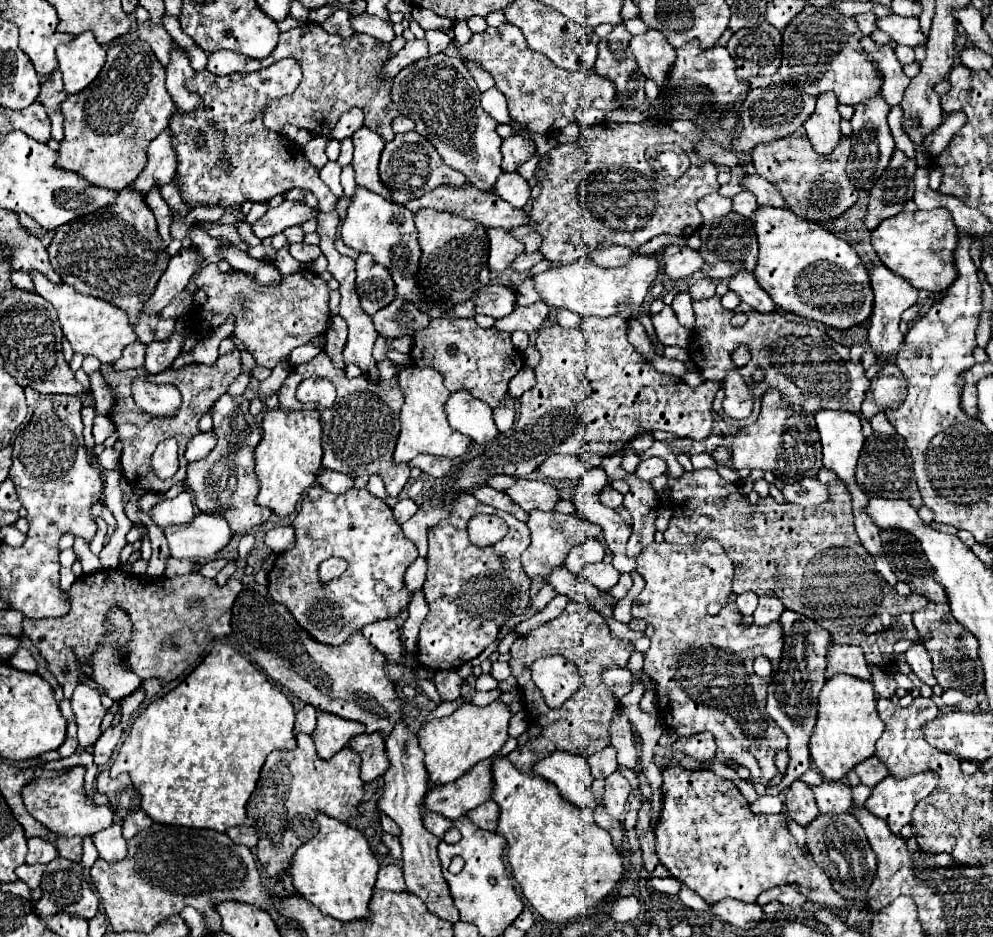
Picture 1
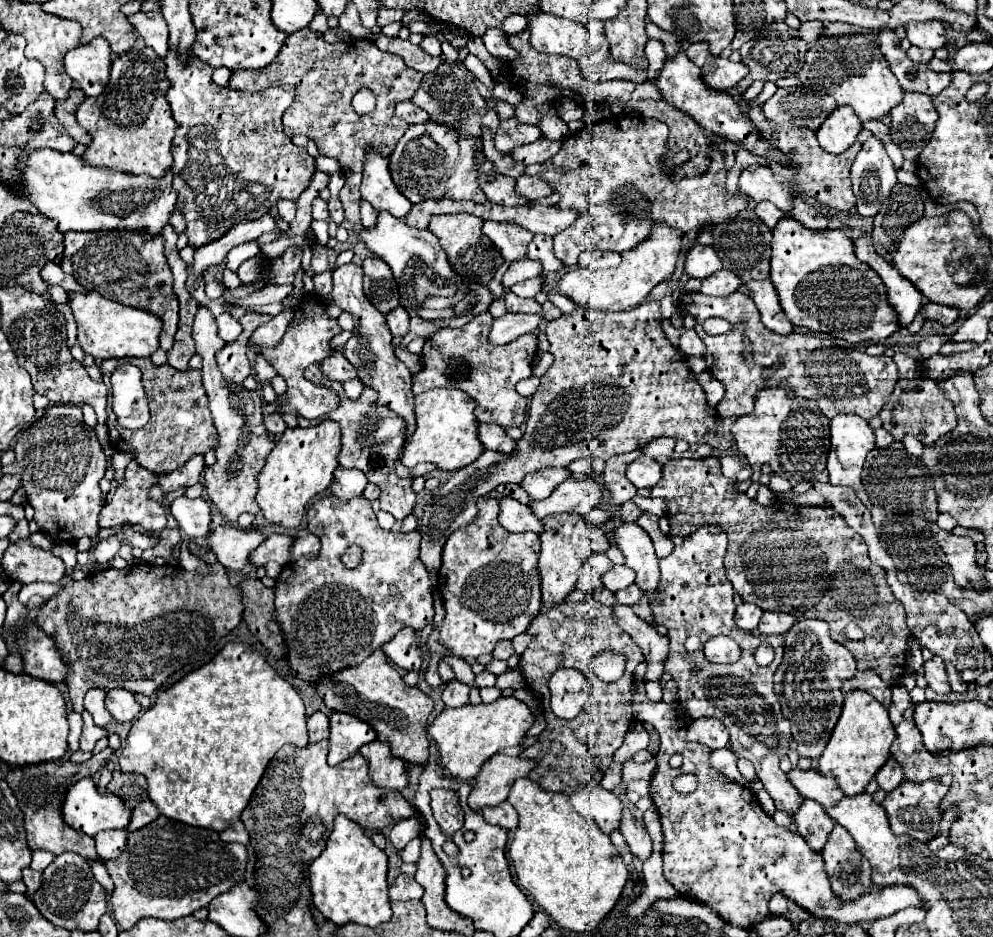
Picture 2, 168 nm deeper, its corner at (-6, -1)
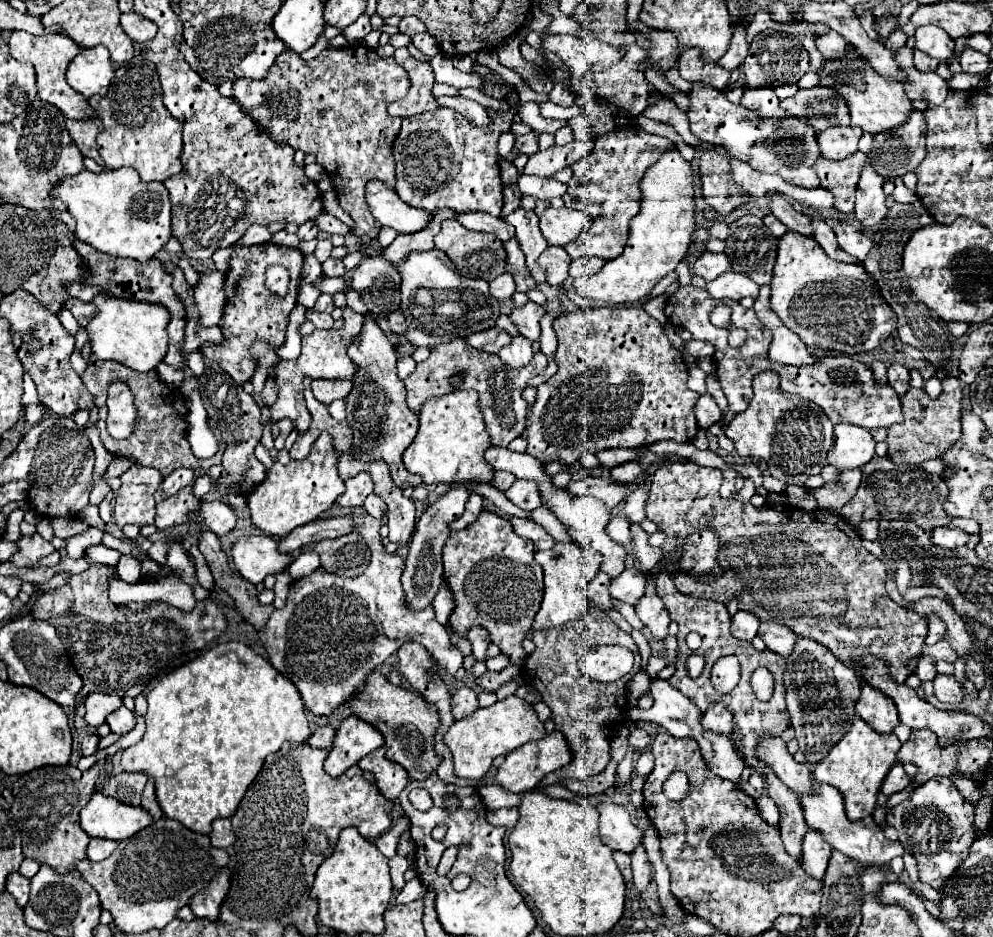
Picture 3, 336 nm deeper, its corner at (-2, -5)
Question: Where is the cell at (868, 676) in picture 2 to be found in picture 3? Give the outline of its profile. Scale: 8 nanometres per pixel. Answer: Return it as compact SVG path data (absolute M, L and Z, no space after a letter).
M863 685L861 699L855 703L855 713L877 733L883 735L893 733L893 729L899 725L895 703L881 691L871 689L869 685Z

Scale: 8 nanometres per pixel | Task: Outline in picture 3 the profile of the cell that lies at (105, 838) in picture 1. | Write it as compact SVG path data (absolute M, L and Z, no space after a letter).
M91 839L87 845L87 857L91 861L103 861L117 849L117 845L119 845L117 841L109 841L109 839Z

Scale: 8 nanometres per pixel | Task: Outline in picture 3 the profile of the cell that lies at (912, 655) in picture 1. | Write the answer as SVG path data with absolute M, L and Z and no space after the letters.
M937 675L933 685L935 685L935 697L941 703L957 705L963 701L963 685L955 681L953 675Z

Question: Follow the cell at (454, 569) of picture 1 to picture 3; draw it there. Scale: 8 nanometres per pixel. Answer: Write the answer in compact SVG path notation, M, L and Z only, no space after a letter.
M481 511L469 527L451 531L443 545L443 579L451 587L457 603L449 625L459 635L467 635L473 625L483 625L491 633L491 641L519 669L525 665L527 655L521 643L543 599L543 569L533 555L533 543L519 537L509 521L489 511Z

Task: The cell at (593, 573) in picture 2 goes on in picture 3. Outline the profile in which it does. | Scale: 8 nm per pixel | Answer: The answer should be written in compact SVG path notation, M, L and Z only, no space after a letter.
M599 571L597 577L591 581L591 585L589 585L589 589L587 589L587 599L589 599L595 607L601 607L601 609L611 609L611 607L613 607L613 601L611 601L611 597L609 597L607 585L609 585L609 577L607 577L603 571Z

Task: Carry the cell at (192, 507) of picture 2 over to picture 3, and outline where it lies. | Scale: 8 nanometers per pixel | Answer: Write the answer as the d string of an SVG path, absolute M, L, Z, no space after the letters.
M213 501L213 503L203 503L201 505L201 521L189 521L187 529L199 529L203 525L207 525L213 533L217 535L225 535L231 529L235 529L237 523L237 513L231 505L223 503L223 501Z

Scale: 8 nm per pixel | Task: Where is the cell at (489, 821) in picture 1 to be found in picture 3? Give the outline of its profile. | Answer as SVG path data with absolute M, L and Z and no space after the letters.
M505 807L505 809L495 809L495 811L487 813L487 821L491 825L501 825L501 827L507 827L507 829L515 827L517 819L519 819L517 807L509 807L509 809Z

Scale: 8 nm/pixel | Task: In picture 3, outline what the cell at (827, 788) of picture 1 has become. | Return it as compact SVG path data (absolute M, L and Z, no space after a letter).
M763 735L759 745L755 747L755 755L759 761L769 765L773 773L795 793L809 793L813 789L811 773L807 765L797 763L793 755L787 751L787 743L781 737Z

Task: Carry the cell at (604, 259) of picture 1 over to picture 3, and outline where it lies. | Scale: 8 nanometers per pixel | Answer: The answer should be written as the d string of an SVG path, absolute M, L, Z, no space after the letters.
M581 257L581 259L573 259L573 263L571 263L571 267L569 267L569 275L571 275L573 279L589 277L589 275L597 273L603 265L605 265L605 261L599 259L599 257Z

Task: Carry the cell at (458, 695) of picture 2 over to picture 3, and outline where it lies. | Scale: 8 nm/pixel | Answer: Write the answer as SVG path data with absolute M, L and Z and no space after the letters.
M461 687L457 689L457 693L453 695L453 715L455 719L463 719L467 715L471 715L479 703L477 703L477 693L473 689L467 689L467 687Z

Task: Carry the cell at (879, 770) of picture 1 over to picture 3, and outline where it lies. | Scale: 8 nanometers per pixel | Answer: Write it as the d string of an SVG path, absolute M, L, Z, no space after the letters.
M895 765L891 771L889 771L889 775L885 777L885 781L883 781L883 793L885 795L893 795L893 793L899 793L899 791L903 791L907 785L909 785L909 775L905 773L905 769L901 767L901 765Z

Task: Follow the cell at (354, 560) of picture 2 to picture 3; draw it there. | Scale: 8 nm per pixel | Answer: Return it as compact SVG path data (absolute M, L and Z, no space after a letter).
M353 533L333 539L333 541L319 541L313 545L303 547L303 551L313 549L321 555L323 567L329 573L341 575L341 577L357 577L367 569L371 551L365 541L353 541Z

